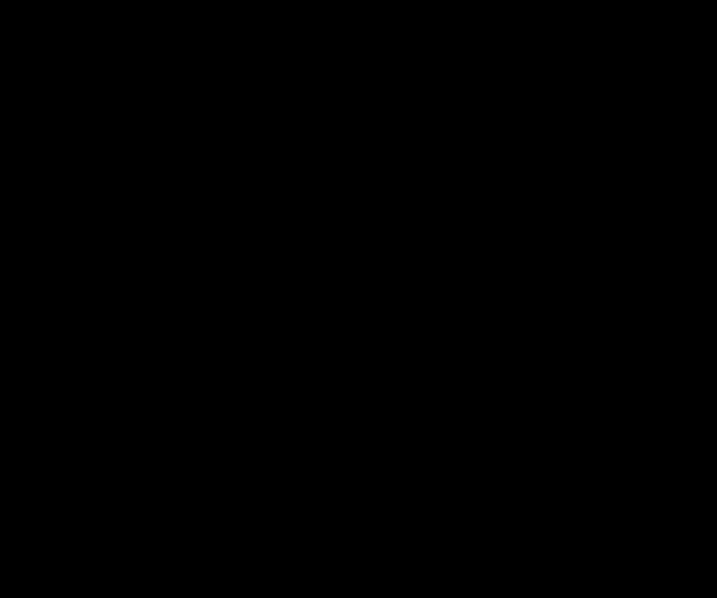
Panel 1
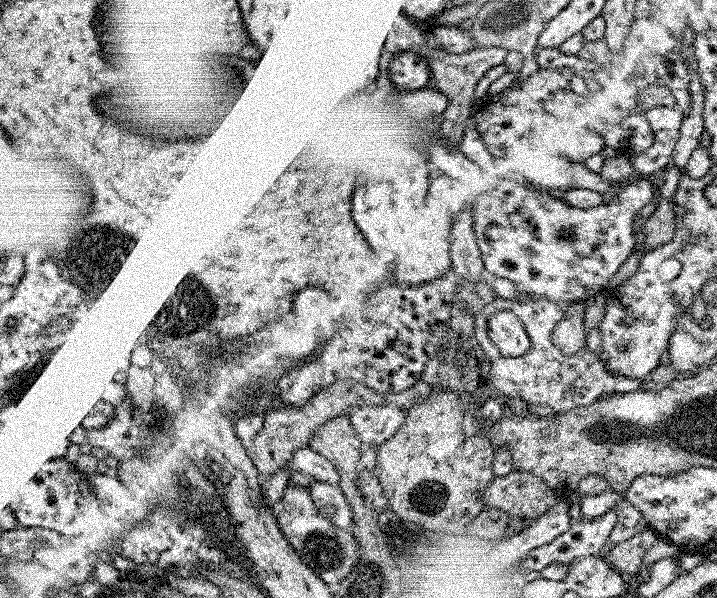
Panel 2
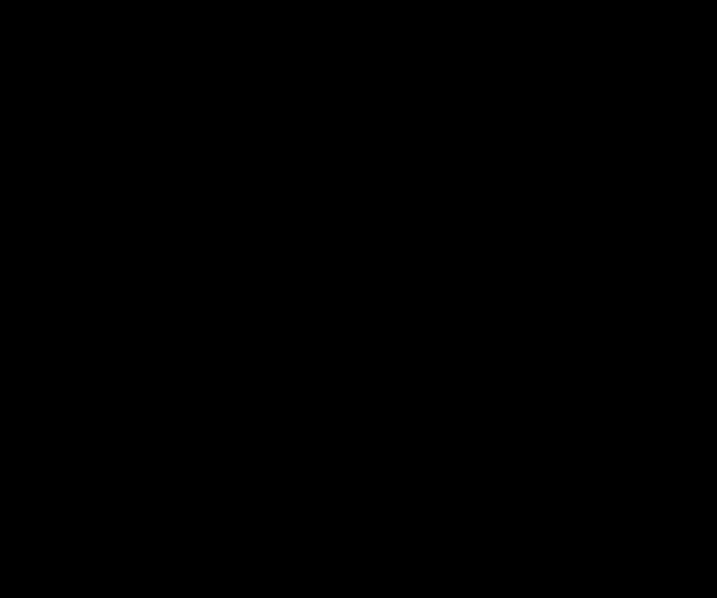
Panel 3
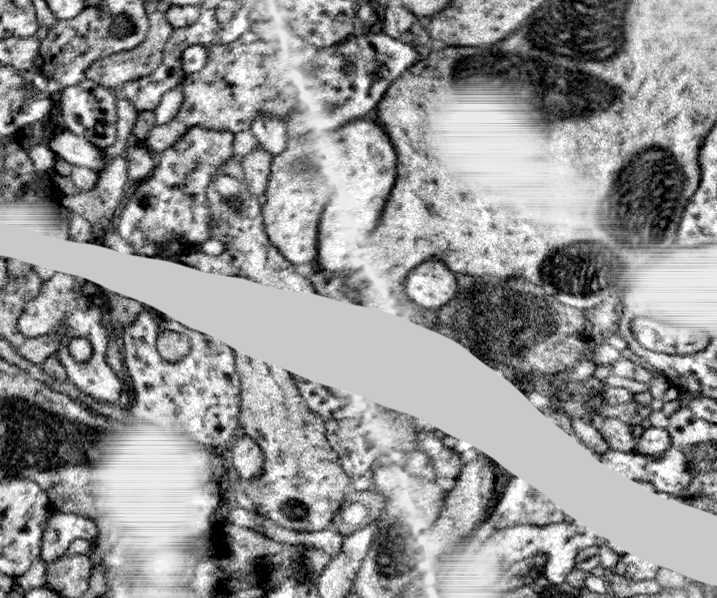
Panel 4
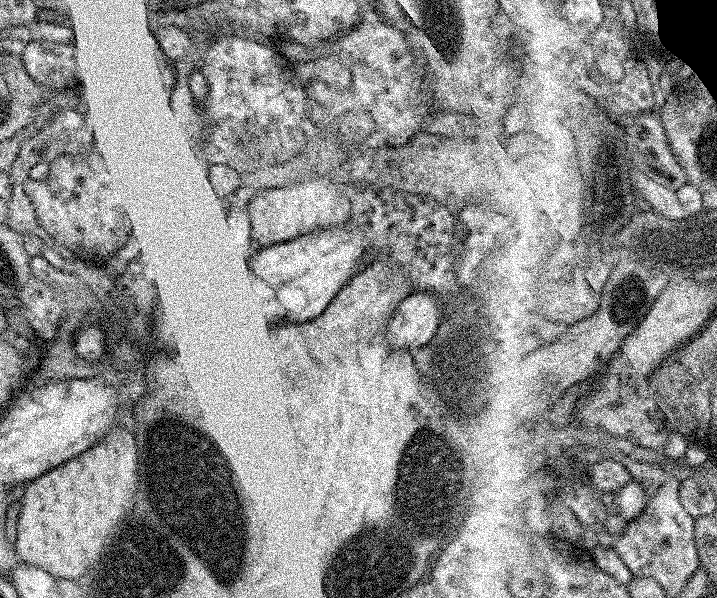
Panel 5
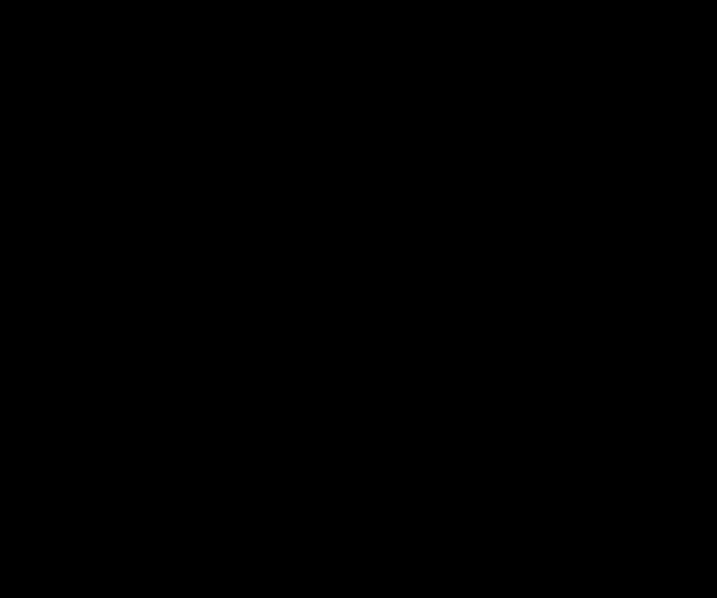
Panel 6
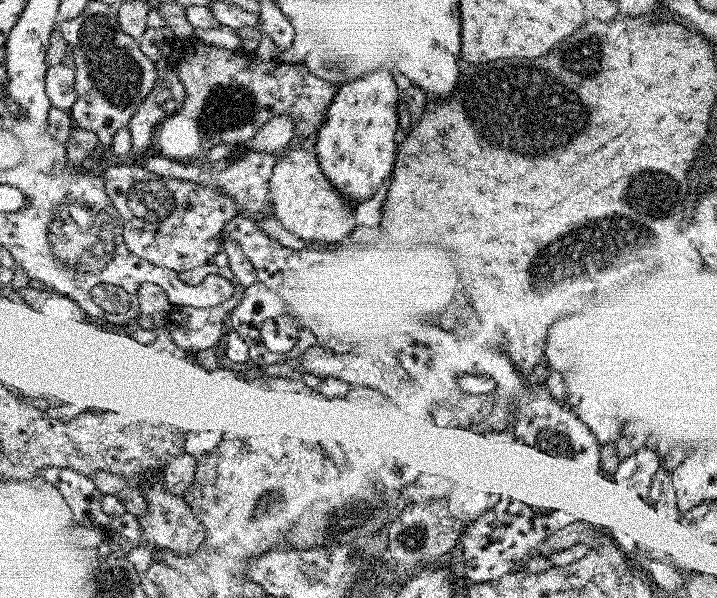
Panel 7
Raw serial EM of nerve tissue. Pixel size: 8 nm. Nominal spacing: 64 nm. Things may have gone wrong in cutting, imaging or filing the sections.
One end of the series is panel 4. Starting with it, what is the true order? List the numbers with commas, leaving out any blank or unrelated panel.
4, 5, 2, 7

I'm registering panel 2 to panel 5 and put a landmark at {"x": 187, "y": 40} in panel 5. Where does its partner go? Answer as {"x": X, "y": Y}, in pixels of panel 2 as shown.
{"x": 642, "y": 205}

